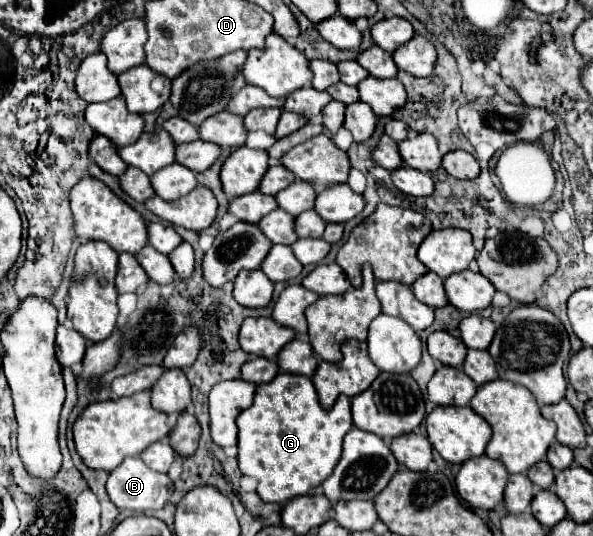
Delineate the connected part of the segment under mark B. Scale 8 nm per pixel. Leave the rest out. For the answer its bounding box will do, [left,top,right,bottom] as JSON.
[107,458,173,512]

